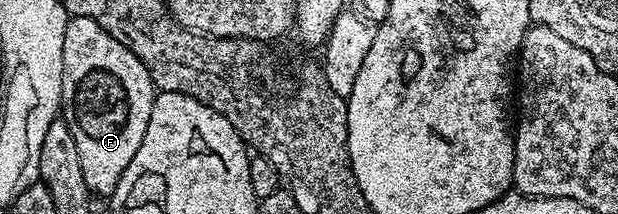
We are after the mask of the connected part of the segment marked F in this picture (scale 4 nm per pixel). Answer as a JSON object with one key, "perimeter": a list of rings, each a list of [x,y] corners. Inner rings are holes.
{"perimeter":[[[72,16],[65,30],[63,51],[63,102],[61,118],[77,142],[77,154],[81,154],[81,175],[92,197],[109,198],[115,192],[125,166],[133,162],[141,138],[145,138],[145,126],[149,126],[149,114],[157,95],[155,83],[149,78],[149,70],[117,38],[113,38],[93,18]]]}

